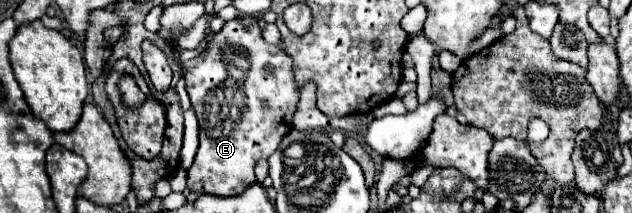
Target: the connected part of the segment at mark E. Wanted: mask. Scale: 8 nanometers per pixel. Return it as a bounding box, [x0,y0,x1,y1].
[182,16,300,196]

